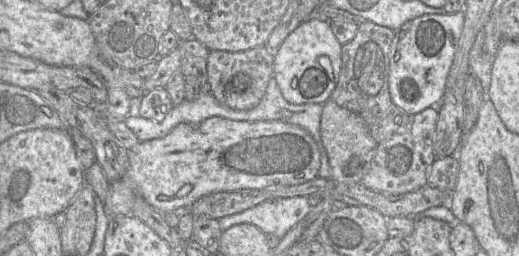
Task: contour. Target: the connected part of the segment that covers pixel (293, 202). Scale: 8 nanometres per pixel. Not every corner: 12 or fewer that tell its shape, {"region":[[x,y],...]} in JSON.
{"region":[[307,196],[267,200],[218,221],[281,239],[311,209]]}

